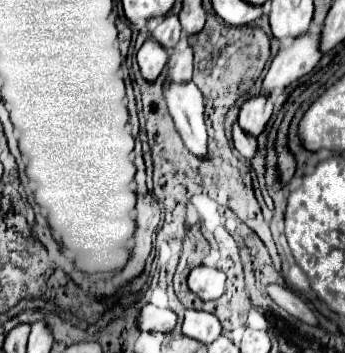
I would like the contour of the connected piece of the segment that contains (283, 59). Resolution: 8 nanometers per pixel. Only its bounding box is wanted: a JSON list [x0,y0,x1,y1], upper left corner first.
[263,33,321,93]

